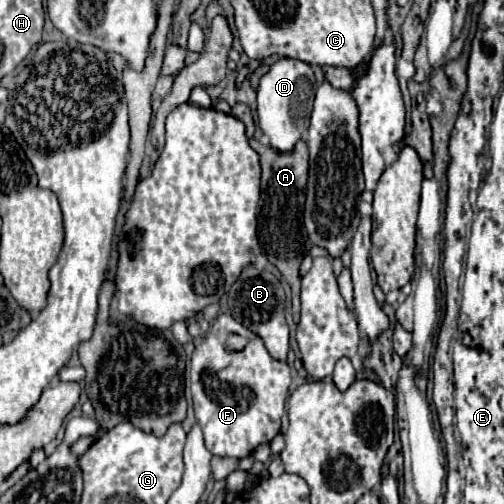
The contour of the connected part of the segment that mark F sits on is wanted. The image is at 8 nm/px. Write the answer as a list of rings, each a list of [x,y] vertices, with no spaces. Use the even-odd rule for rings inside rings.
[[[218,315],[210,331],[198,341],[190,359],[190,375],[194,415],[202,427],[206,449],[212,455],[244,459],[280,433],[280,419],[284,415],[284,401],[290,385],[290,365],[288,361],[274,359],[262,337],[234,321],[232,315]],[[234,333],[248,341],[240,351],[228,351],[224,345]],[[242,387],[250,389],[250,399],[246,391],[242,393]]]

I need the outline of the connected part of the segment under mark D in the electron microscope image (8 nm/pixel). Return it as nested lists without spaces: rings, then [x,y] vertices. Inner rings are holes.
[[[280,57],[258,85],[258,123],[270,145],[278,151],[292,151],[296,141],[304,137],[310,123],[312,101],[316,93],[316,77],[306,61]]]

